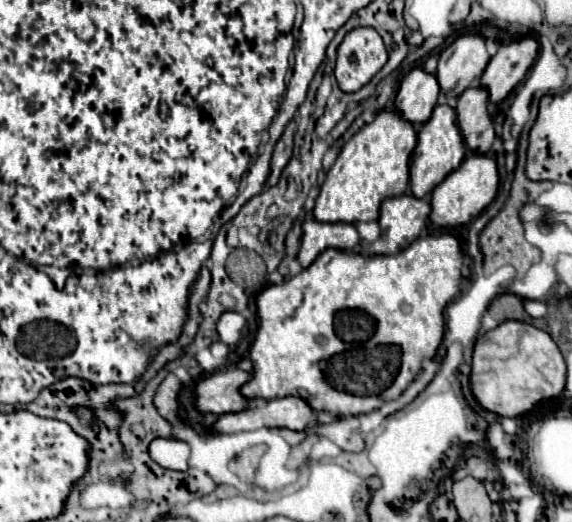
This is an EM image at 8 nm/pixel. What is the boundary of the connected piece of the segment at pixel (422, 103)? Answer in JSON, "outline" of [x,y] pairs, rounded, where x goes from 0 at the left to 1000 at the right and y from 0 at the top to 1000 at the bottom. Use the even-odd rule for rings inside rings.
{"outline":[[[729,128],[701,155],[701,167],[691,186],[691,205],[712,232],[736,239],[757,216],[767,182],[771,167],[764,159],[760,140],[747,140],[740,136],[740,128]]]}

